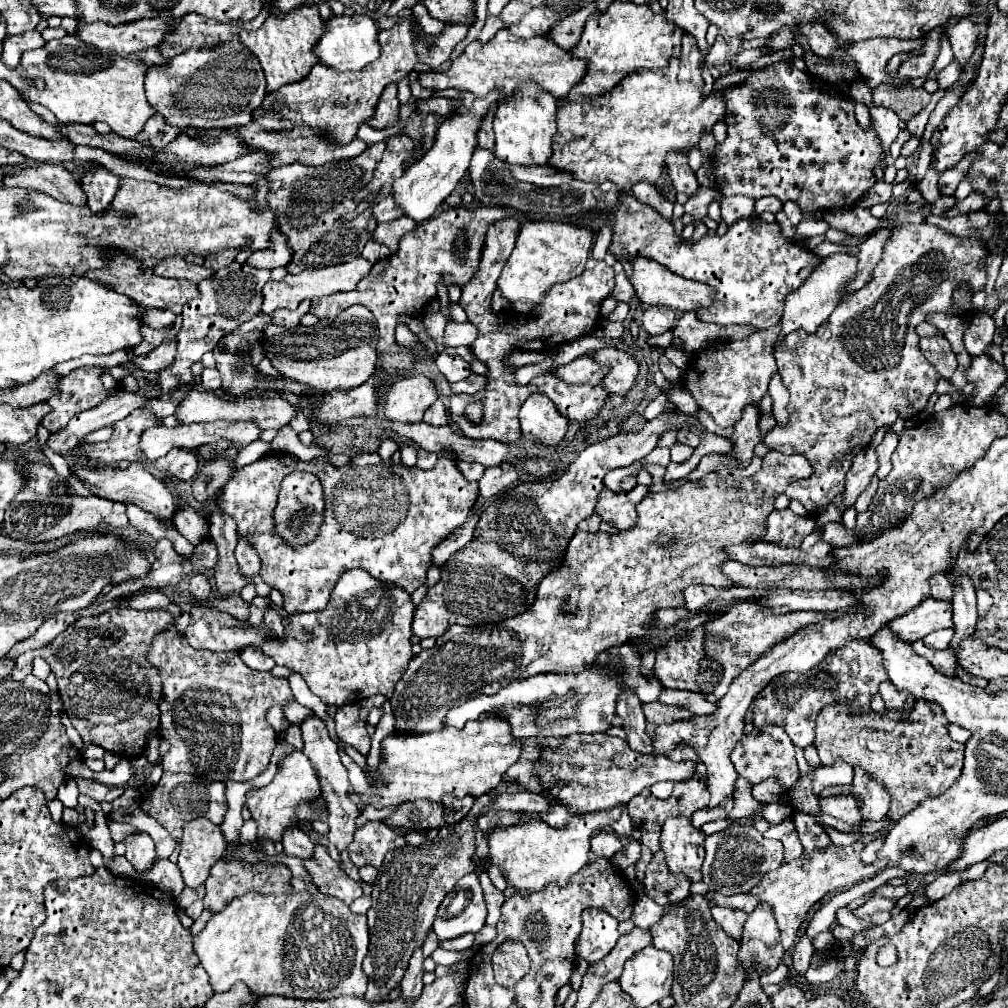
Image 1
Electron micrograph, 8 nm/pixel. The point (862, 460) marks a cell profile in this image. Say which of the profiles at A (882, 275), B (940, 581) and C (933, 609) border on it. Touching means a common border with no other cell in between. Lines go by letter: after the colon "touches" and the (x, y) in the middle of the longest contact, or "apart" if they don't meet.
A: touches (851, 466)
B: apart
C: apart

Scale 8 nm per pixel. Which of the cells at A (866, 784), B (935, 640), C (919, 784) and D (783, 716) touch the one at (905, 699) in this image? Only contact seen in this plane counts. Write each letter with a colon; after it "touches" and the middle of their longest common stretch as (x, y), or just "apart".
A: apart
B: apart
C: touches (902, 712)
D: touches (880, 685)

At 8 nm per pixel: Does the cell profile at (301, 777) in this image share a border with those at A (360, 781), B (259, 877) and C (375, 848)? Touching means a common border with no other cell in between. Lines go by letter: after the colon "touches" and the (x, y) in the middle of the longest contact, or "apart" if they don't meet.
A: apart
B: apart
C: apart

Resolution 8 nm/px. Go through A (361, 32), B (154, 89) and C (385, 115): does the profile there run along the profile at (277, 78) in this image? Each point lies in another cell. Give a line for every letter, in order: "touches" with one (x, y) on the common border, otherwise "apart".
A: touches (317, 42)
B: touches (257, 59)
C: apart

